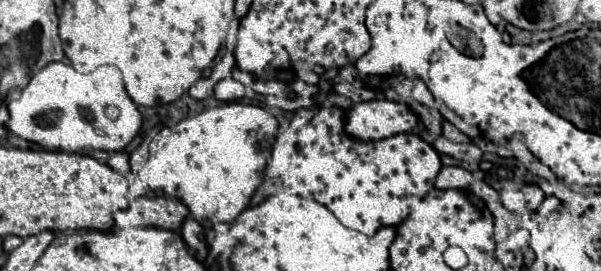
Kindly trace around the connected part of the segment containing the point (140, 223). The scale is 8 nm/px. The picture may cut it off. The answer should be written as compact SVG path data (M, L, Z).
M165 195L139 197L125 211L129 223L135 227L161 227L177 231L189 217L189 209L179 201Z

